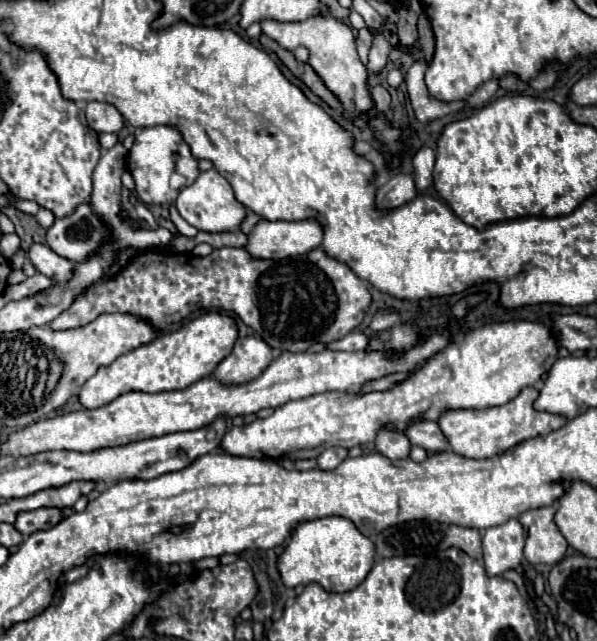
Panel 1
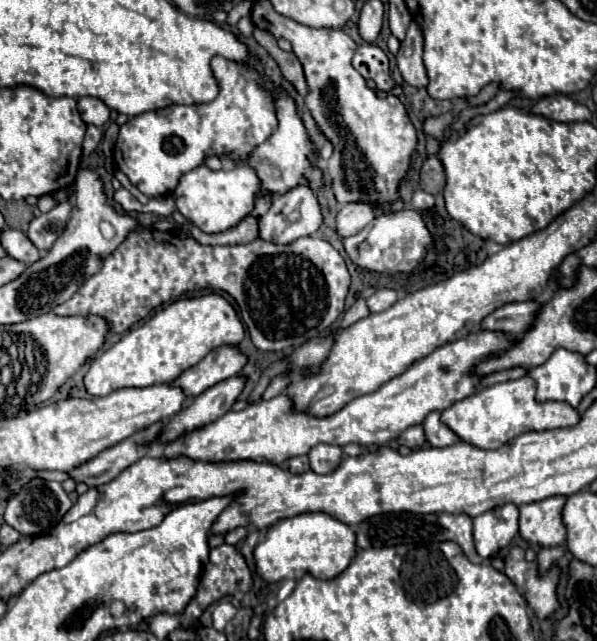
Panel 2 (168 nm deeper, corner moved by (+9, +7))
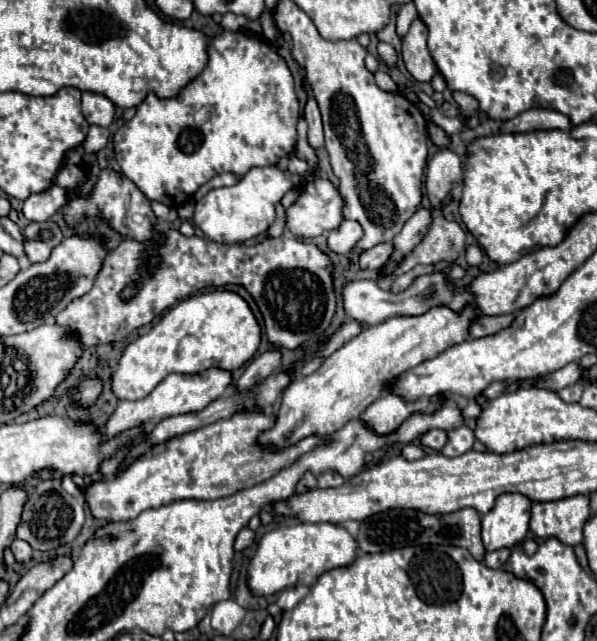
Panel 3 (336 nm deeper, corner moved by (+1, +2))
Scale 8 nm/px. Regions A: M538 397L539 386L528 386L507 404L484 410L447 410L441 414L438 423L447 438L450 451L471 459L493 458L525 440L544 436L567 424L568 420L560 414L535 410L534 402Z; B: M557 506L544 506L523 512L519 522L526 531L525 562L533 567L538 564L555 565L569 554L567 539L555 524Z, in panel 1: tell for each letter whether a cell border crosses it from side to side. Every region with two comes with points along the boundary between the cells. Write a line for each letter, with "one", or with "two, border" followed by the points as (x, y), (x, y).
A: one
B: one

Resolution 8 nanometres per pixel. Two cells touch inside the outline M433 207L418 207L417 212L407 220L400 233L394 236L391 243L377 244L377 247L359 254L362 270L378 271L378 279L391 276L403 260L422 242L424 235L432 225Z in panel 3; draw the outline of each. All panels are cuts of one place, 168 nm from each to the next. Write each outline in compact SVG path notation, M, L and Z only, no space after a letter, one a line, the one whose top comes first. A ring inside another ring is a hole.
M418 207L417 212L407 220L400 233L394 236L394 239L391 240L394 250L385 264L379 268L378 279L391 276L397 270L397 266L422 242L429 226L432 225L432 212L433 207Z
M392 243L377 244L377 247L359 254L358 264L362 270L379 271L379 268L385 264L393 250Z

